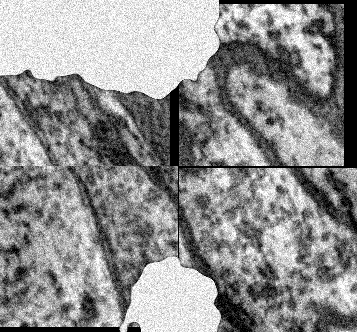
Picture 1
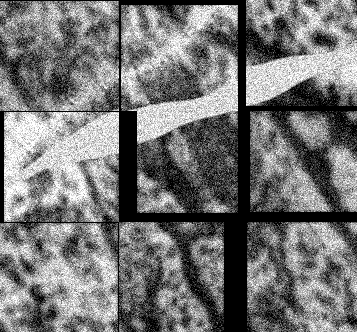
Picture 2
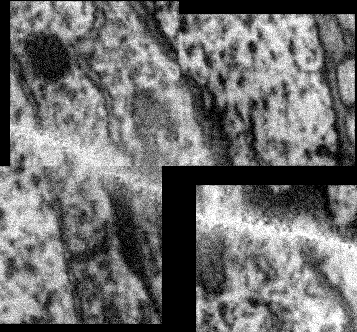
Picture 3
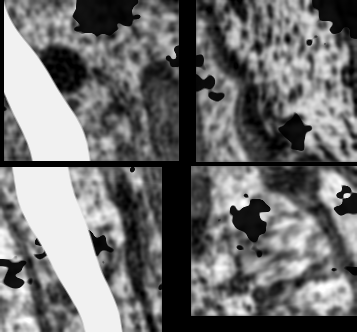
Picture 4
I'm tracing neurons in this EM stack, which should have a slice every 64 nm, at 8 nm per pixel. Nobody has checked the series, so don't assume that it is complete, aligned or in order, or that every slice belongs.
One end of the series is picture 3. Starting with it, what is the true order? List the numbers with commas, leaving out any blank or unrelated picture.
3, 4, 2, 1

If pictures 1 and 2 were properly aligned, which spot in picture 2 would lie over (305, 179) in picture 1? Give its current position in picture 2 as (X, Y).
(338, 203)

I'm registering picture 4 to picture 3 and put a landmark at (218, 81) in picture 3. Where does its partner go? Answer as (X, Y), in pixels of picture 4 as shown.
(259, 81)

